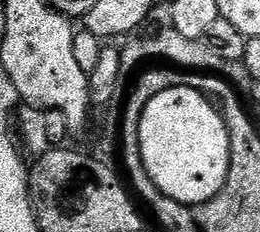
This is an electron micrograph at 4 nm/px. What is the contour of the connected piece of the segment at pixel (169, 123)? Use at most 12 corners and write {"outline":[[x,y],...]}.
{"outline":[[191,85],[140,121],[148,179],[186,207],[224,187],[228,129]]}

